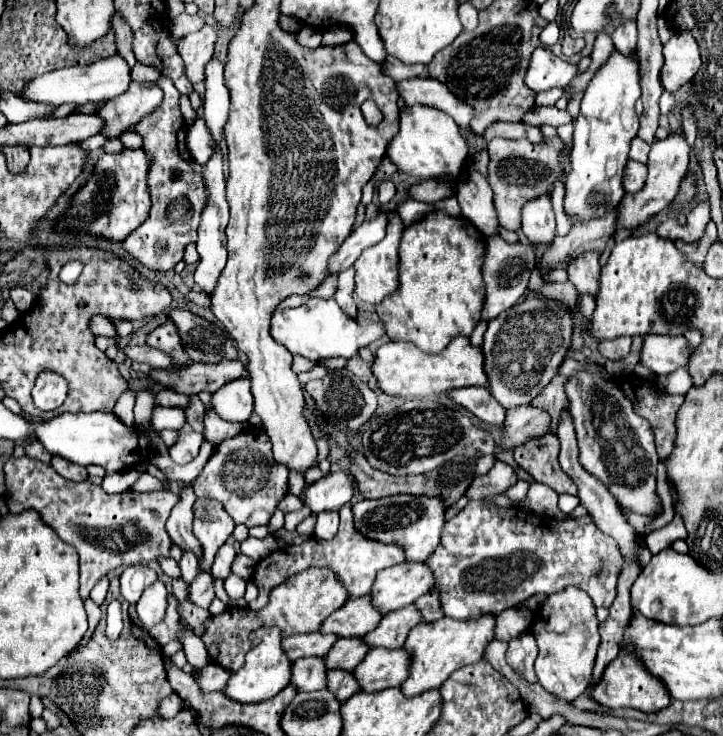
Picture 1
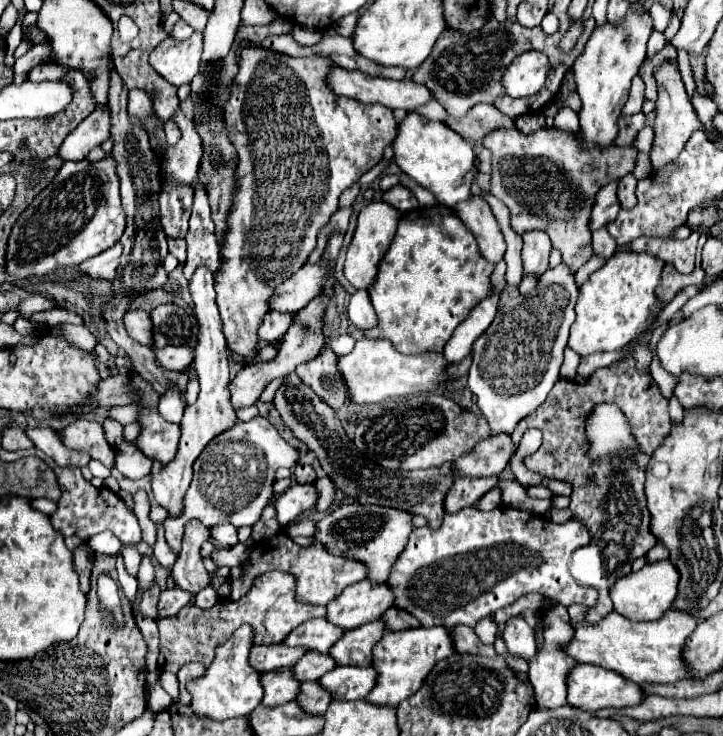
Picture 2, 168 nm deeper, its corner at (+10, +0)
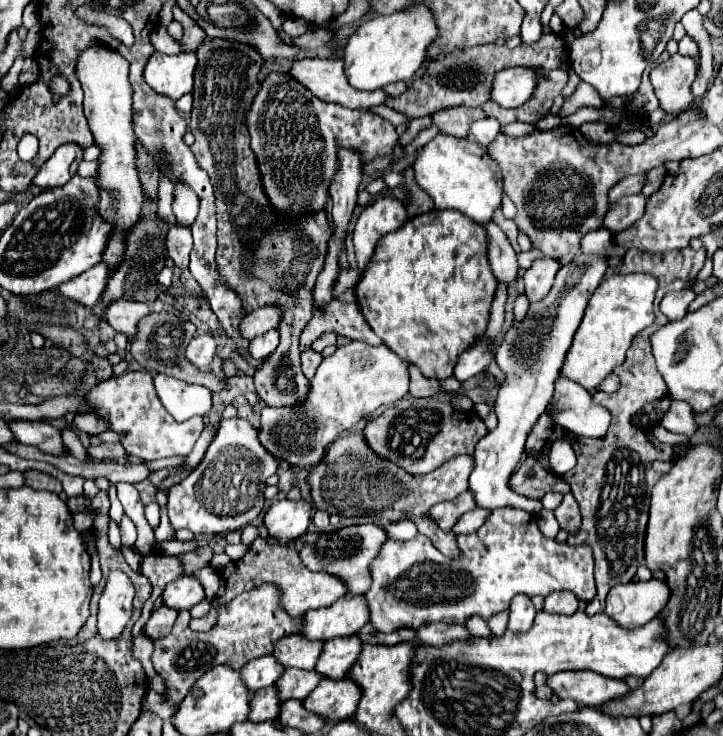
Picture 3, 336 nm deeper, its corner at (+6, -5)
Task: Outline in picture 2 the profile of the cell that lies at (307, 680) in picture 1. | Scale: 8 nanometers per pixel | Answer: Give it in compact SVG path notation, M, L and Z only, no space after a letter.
M282 668L276 672L266 672L260 678L264 686L264 706L282 706L286 702L292 702L298 692L298 680L294 680L294 674L290 668Z

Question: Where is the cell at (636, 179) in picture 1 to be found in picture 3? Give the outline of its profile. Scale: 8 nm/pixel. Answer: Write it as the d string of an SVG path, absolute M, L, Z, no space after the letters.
M642 193L632 197L622 197L620 201L616 201L616 205L608 209L604 217L604 227L610 229L612 233L628 229L644 215L644 205L646 205L646 197Z

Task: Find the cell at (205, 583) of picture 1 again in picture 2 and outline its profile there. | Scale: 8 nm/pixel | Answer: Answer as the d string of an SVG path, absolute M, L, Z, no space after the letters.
M168 588L160 594L160 600L158 600L158 620L160 618L170 618L170 616L176 616L188 602L190 602L190 594L188 592L182 592L180 588Z

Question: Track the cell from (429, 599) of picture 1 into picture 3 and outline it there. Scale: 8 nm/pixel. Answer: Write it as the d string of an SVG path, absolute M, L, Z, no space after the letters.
M370 623L364 625L364 629L360 629L360 637L364 643L374 643L374 645L396 645L408 639L416 637L416 629L396 629L390 633L380 633L376 631Z

